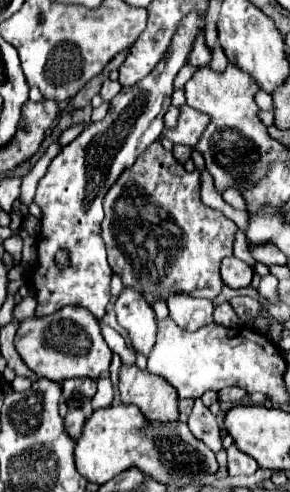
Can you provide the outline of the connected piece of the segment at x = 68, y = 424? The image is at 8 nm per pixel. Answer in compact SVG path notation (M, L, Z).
M78 408L78 410L70 410L68 414L66 414L66 418L64 418L64 430L70 434L70 438L72 440L76 440L78 436L80 436L80 432L82 432L82 426L84 426L84 414L82 414L82 410Z

